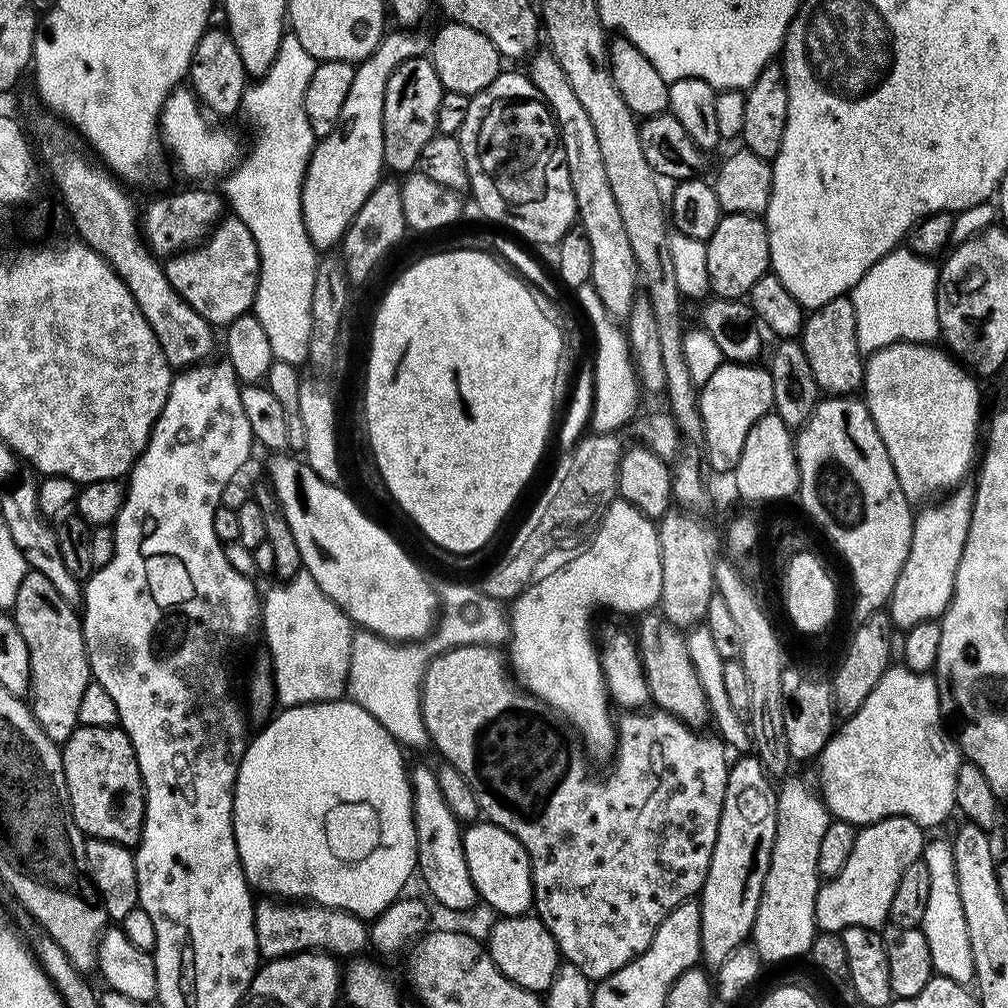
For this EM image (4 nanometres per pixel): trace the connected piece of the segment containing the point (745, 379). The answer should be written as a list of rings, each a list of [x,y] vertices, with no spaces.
[[[722,362],[706,382],[699,385],[700,417],[704,427],[703,447],[716,459],[716,468],[720,472],[735,473],[738,458],[742,458],[742,446],[746,443],[746,434],[758,418],[773,411],[774,398],[771,374],[767,367],[759,363],[733,364]]]

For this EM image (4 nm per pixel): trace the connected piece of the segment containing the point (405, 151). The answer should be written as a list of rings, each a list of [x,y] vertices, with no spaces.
[[[427,55],[402,62],[402,66],[390,74],[382,106],[382,150],[384,166],[389,173],[407,174],[419,165],[426,142],[438,135],[438,106],[442,106],[444,94],[442,82]]]

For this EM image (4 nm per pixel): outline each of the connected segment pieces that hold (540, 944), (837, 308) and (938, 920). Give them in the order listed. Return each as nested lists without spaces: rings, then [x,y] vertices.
[[[535,914],[522,916],[505,916],[497,919],[497,924],[488,932],[486,947],[490,958],[494,958],[494,966],[510,978],[518,986],[526,986],[526,990],[547,993],[554,982],[556,971],[560,969],[562,957],[550,930]]]
[[[851,295],[839,296],[826,302],[826,306],[811,309],[805,315],[798,341],[802,350],[806,350],[814,382],[818,382],[821,393],[832,398],[848,398],[863,389],[866,356],[858,346],[858,318],[854,315]]]
[[[929,839],[924,845],[922,858],[926,866],[930,866],[930,898],[926,902],[926,918],[922,927],[926,942],[930,942],[933,973],[965,986],[971,985],[976,967],[972,961],[970,934],[966,934],[966,914],[962,914],[962,898],[958,898],[958,876],[954,870],[951,843],[947,839]]]

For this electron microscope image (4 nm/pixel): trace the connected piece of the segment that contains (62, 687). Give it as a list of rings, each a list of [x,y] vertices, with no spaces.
[[[31,570],[18,586],[10,615],[18,630],[22,630],[22,639],[26,641],[26,650],[30,652],[32,717],[51,740],[69,740],[72,729],[80,724],[78,706],[82,703],[82,694],[86,686],[93,683],[81,617],[77,609],[70,607],[66,598],[54,590],[54,586],[43,574]]]

